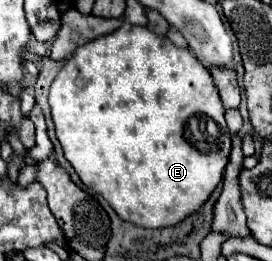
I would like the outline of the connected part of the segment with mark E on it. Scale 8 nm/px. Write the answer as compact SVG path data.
M122 24L116 32L106 34L98 40L92 40L92 42L80 46L74 52L74 56L70 60L66 60L64 68L54 78L54 82L50 86L48 102L50 102L52 118L56 124L56 136L60 140L60 146L64 150L66 160L76 170L80 182L86 188L96 190L112 206L112 210L126 222L132 222L132 224L142 226L142 228L176 226L186 216L200 210L202 204L210 198L210 194L216 190L216 186L222 180L222 174L224 174L224 168L226 168L228 156L230 156L230 132L228 132L228 124L224 120L224 106L222 106L220 94L216 92L216 84L212 80L212 74L190 54L188 48L178 48L170 42L170 38L156 36L154 32L150 32L144 26Z

